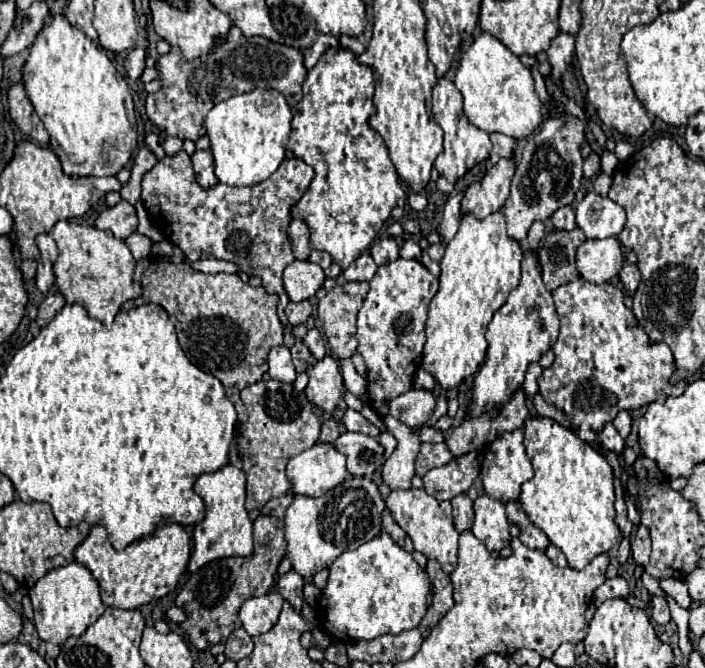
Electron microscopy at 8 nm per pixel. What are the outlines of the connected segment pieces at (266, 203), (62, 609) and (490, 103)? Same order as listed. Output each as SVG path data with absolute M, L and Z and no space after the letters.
M179 152L175 156L165 156L153 170L149 170L143 178L143 204L149 212L151 222L165 234L169 242L179 246L189 262L203 260L203 258L219 258L235 262L243 274L247 276L259 276L263 280L263 288L267 294L285 294L283 288L283 270L289 266L295 256L291 250L291 242L287 236L289 222L293 220L291 208L301 200L301 196L307 192L309 184L313 180L313 168L307 166L299 158L283 160L283 164L277 168L275 176L247 188L235 188L227 184L217 184L213 188L201 188L195 180L191 158L185 152Z
M71 562L67 566L55 568L47 576L37 580L35 586L29 588L29 598L35 610L35 628L39 638L55 644L63 644L71 636L81 636L105 612L105 606L99 596L97 580L79 562Z
M481 32L463 52L455 86L463 96L463 112L473 126L491 134L501 132L515 140L529 136L541 124L541 100L533 90L533 76L527 66L495 36Z

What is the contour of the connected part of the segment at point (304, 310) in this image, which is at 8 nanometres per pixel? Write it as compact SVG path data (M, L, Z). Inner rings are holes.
M303 300L303 302L299 302L299 304L289 302L287 308L285 308L285 316L287 316L287 320L289 320L291 326L305 324L307 318L311 316L311 304L309 304L309 300Z

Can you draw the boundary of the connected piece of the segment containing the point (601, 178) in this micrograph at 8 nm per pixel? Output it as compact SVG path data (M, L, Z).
M599 172L597 178L595 178L595 182L593 182L593 190L599 192L599 196L607 196L609 188L611 188L611 176Z

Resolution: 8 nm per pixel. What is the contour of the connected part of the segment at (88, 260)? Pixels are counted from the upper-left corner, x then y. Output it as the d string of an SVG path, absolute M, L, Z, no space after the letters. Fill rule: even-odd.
M57 222L51 230L57 242L59 256L53 266L55 284L69 304L81 304L87 314L99 322L111 324L121 304L142 295L142 287L133 287L136 261L123 240L117 240L107 230L81 226L77 222Z

